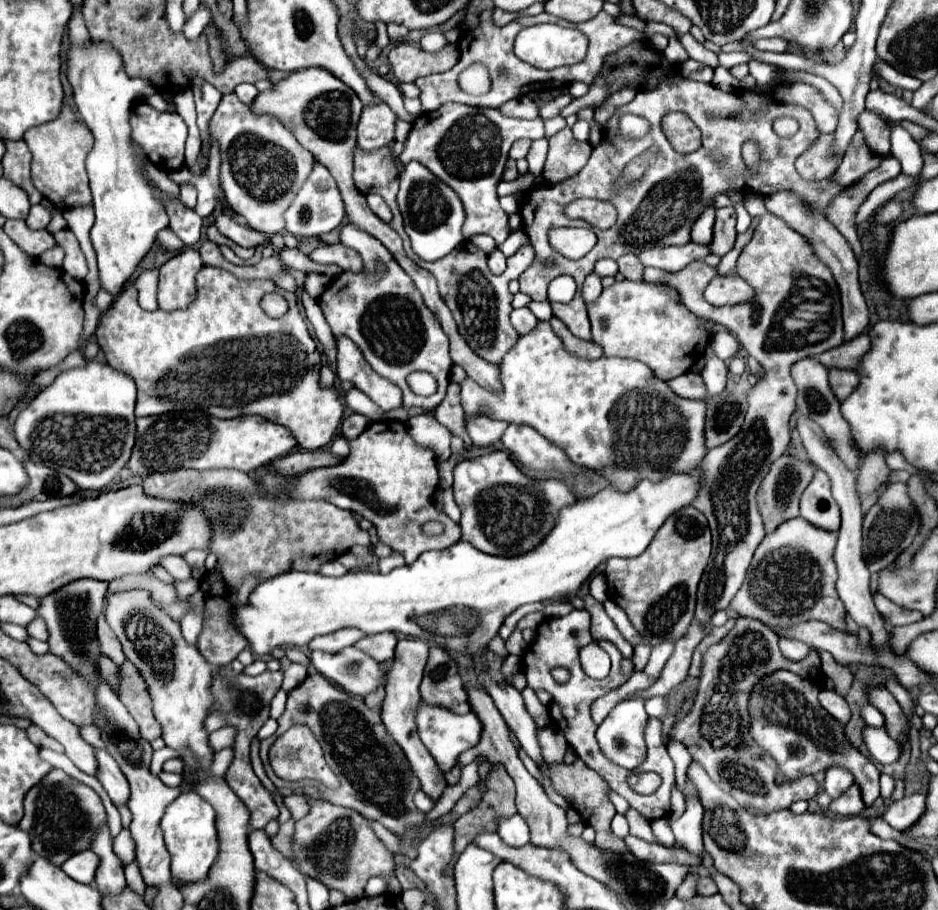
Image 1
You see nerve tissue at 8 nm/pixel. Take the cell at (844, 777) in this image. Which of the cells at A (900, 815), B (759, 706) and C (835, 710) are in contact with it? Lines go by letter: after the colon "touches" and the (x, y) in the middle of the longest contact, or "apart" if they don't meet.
A: apart
B: touches (842, 765)
C: apart

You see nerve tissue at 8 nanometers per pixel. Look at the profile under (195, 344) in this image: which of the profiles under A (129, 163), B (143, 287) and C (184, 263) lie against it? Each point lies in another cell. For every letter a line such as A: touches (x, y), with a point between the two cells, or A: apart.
A: touches (121, 290)
B: touches (137, 299)
C: touches (194, 298)

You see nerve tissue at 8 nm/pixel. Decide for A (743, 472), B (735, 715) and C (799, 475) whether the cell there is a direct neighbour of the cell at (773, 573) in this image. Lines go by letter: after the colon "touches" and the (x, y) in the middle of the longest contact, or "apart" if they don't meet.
A: touches (747, 569)
B: touches (760, 621)
C: touches (781, 523)

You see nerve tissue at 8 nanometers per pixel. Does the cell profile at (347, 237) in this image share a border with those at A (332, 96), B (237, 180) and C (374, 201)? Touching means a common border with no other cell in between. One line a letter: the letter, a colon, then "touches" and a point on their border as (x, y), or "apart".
A: touches (413, 284)
B: apart
C: apart

